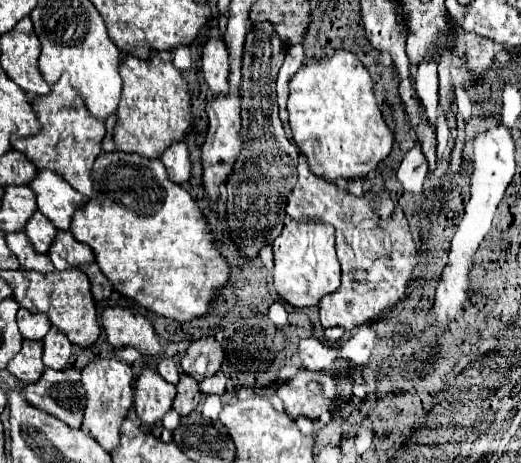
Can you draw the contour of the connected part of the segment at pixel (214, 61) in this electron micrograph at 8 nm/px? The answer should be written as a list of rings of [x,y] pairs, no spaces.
[[[209,38],[203,44],[201,68],[209,88],[215,94],[227,94],[227,74],[229,74],[229,56],[227,48],[219,38]]]

